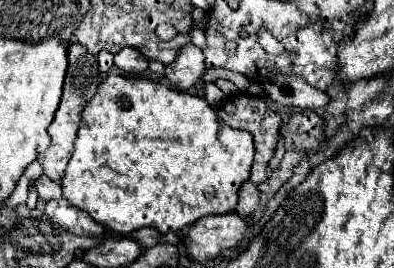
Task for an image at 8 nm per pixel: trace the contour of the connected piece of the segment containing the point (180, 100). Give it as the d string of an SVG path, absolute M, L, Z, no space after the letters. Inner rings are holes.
M111 72L83 110L75 150L61 176L61 188L75 208L85 210L105 230L129 234L131 230L151 226L161 234L179 232L203 216L235 210L239 188L251 172L253 154L251 134L227 126L205 98L141 76L123 78L123 74Z

